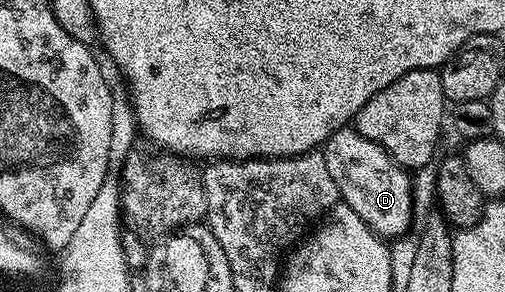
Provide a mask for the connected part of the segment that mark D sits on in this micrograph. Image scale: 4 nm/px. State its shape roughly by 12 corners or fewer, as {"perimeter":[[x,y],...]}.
{"perimeter":[[355,127],[322,152],[340,201],[379,237],[413,228],[413,178]]}

